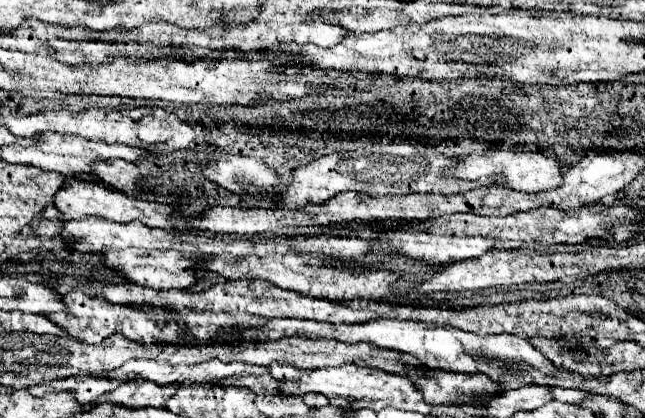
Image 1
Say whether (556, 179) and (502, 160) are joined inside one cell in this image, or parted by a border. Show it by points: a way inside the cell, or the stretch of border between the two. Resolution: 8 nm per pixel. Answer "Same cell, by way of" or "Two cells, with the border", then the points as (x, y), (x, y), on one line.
Same cell, by way of (529, 168)

